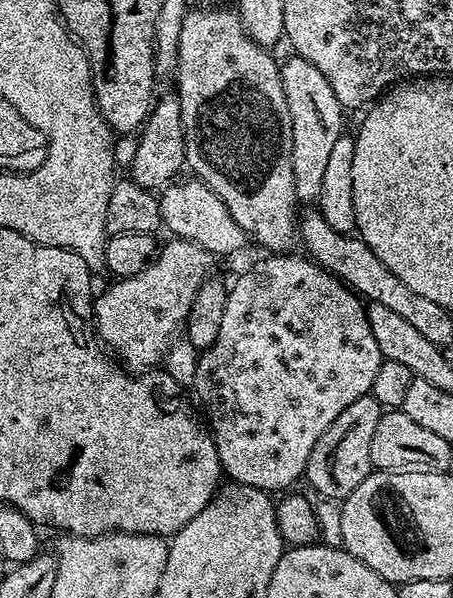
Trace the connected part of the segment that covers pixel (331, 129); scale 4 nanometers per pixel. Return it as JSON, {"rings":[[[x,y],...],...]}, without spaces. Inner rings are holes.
{"rings":[[[290,55],[280,65],[281,82],[285,89],[285,98],[289,102],[289,118],[293,122],[293,190],[296,201],[318,201],[321,194],[321,181],[325,175],[328,159],[337,138],[344,135],[343,116],[345,110],[333,88],[325,79],[325,74],[307,59]]]}

